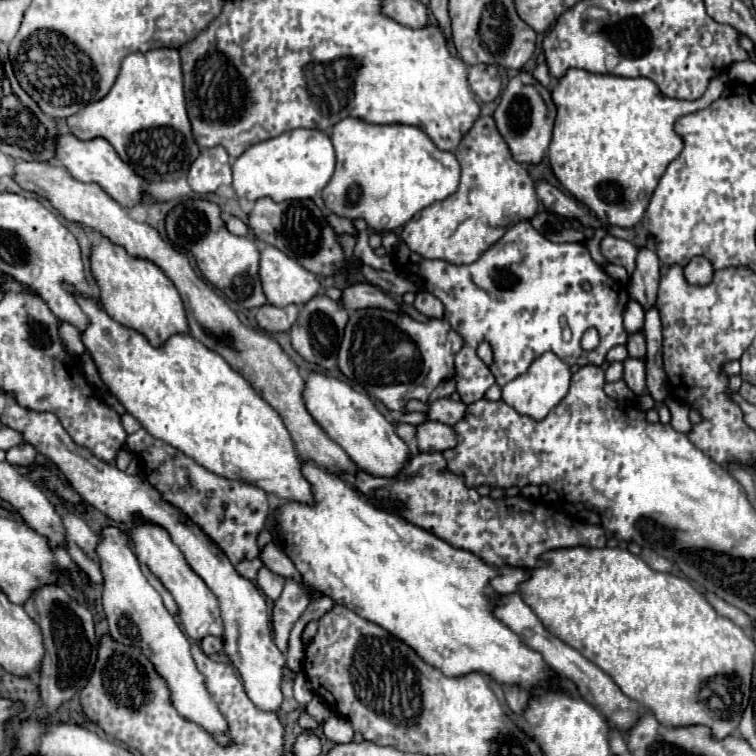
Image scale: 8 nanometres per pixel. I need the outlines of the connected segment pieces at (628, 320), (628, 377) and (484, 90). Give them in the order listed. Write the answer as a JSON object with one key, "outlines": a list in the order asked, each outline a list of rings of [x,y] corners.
{"outlines":[[[[630,300],[624,308],[624,327],[627,332],[644,330],[644,308],[637,301]]],[[[626,358],[624,362],[624,382],[628,384],[628,388],[640,396],[646,390],[646,368],[642,360],[636,358]]],[[[476,64],[468,68],[468,84],[470,90],[482,100],[482,102],[492,102],[500,96],[502,90],[502,80],[498,74],[496,66],[490,64]]]]}

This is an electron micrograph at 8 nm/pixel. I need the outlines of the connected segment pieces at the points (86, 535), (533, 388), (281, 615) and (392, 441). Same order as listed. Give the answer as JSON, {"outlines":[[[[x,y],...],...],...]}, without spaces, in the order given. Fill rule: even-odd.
{"outlines":[[[[56,506],[56,512],[62,516],[62,524],[66,530],[66,550],[74,558],[74,562],[90,576],[92,582],[102,584],[100,562],[96,556],[98,536],[96,532],[76,514],[66,510],[66,506]]],[[[546,352],[540,358],[536,358],[530,368],[520,374],[518,378],[510,380],[504,388],[502,388],[502,400],[512,406],[516,412],[532,416],[534,420],[542,420],[548,416],[548,412],[568,394],[568,384],[570,384],[570,366],[564,364],[556,354]]],[[[286,580],[280,600],[274,602],[274,610],[272,610],[274,644],[282,654],[288,652],[288,636],[294,622],[300,618],[300,614],[306,610],[312,598],[314,596],[308,596],[300,584],[296,584],[294,580]]],[[[310,372],[306,378],[304,402],[314,420],[326,430],[326,434],[336,444],[344,448],[344,452],[352,458],[352,462],[358,468],[370,472],[372,476],[394,478],[408,464],[412,456],[410,446],[404,440],[400,440],[394,424],[390,424],[376,410],[376,406],[366,394],[352,390],[352,386],[348,386],[346,382],[326,376],[322,372]]]]}

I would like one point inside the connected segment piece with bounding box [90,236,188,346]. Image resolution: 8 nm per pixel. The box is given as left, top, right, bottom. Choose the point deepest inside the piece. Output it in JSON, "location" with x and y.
{"location":[135,292]}

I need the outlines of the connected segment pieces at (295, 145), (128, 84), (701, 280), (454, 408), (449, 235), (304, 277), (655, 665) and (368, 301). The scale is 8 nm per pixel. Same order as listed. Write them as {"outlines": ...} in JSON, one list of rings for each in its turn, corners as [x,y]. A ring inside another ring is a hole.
{"outlines":[[[[296,128],[276,138],[258,142],[250,146],[240,158],[236,158],[236,162],[232,164],[232,186],[238,198],[248,200],[258,200],[264,196],[272,198],[274,202],[314,198],[332,178],[334,164],[334,148],[324,132]]],[[[156,48],[156,50],[148,50],[146,54],[142,54],[142,52],[132,52],[132,54],[128,54],[128,56],[122,60],[120,74],[118,74],[114,86],[110,88],[110,92],[108,92],[102,100],[92,102],[92,104],[84,106],[80,112],[72,114],[66,122],[68,122],[68,126],[70,126],[70,132],[72,132],[76,138],[80,138],[80,140],[92,140],[92,138],[98,138],[98,136],[100,136],[100,138],[106,138],[106,140],[114,146],[114,150],[118,152],[118,156],[120,156],[138,176],[142,176],[146,182],[160,182],[160,180],[178,180],[178,178],[184,178],[184,176],[188,174],[188,168],[192,166],[192,162],[194,162],[196,156],[200,154],[198,144],[196,144],[196,140],[194,140],[194,136],[192,136],[192,130],[190,130],[188,114],[186,114],[184,88],[182,88],[182,70],[180,70],[180,56],[178,56],[178,50],[174,50],[174,48]]],[[[696,256],[684,266],[684,278],[688,280],[688,284],[704,286],[708,284],[708,280],[712,280],[712,272],[712,264],[704,256]]],[[[440,398],[428,404],[428,412],[426,418],[428,420],[436,420],[448,426],[454,426],[466,412],[466,404],[464,402],[454,402],[450,398]]],[[[492,116],[478,118],[472,128],[466,132],[466,136],[460,140],[458,148],[454,150],[460,166],[462,166],[462,178],[458,192],[450,198],[436,202],[422,212],[418,212],[402,230],[402,240],[408,244],[408,248],[424,258],[440,258],[450,264],[472,264],[480,258],[480,254],[492,246],[496,240],[502,238],[502,234],[522,220],[532,220],[532,216],[538,210],[538,196],[532,188],[532,178],[526,172],[526,166],[516,162],[510,154],[508,144],[500,136],[496,122]]],[[[266,246],[260,252],[260,280],[266,300],[278,308],[306,304],[320,290],[316,274],[302,268],[276,246]]],[[[558,548],[544,552],[540,560],[544,566],[528,570],[530,576],[520,590],[548,632],[602,668],[628,698],[650,708],[660,724],[704,724],[716,738],[730,736],[738,728],[750,696],[752,638],[732,620],[716,614],[690,582],[656,572],[640,556],[622,548]]],[[[356,282],[342,290],[340,304],[348,310],[360,310],[360,308],[384,308],[384,310],[398,310],[398,304],[386,296],[382,290],[368,282]]]]}

